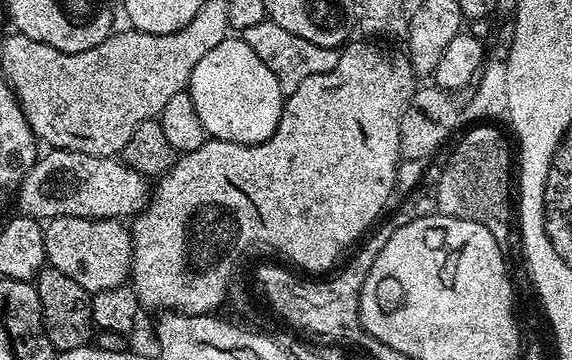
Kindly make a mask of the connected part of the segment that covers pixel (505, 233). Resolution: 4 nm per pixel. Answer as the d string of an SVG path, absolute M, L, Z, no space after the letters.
M478 123L467 128L467 133L463 135L462 142L450 153L450 158L446 161L446 166L442 169L442 174L438 177L438 185L434 189L437 212L444 217L455 217L456 219L468 219L472 223L480 223L492 231L492 239L500 247L500 251L505 254L511 252L510 248L516 245L516 229L510 226L510 213L512 217L512 201L510 205L510 145L506 142L506 137L498 129L493 129L490 123Z

